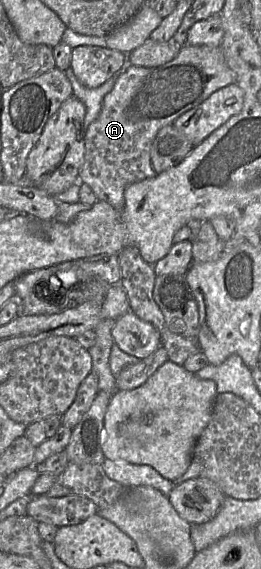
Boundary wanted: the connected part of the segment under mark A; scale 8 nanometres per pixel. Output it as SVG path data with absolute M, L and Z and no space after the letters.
M184 44L177 56L164 65L150 68L131 65L117 78L113 89L103 99L98 117L85 129L85 156L79 173L80 181L90 186L98 200L121 211L126 187L157 175L150 157L151 144L157 132L174 124L179 116L201 104L215 91L233 83L236 83L236 74L228 67L220 46Z

